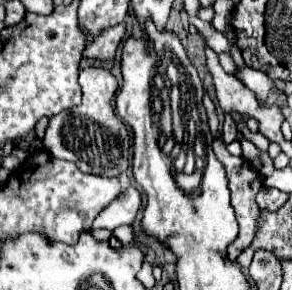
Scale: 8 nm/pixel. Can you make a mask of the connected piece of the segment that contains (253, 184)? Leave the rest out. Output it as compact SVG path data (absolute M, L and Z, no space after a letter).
M215 140L215 142L213 142L213 152L215 152L217 160L225 166L227 180L229 180L229 190L231 190L231 206L235 208L235 216L237 216L237 222L239 222L239 236L237 236L237 240L229 246L229 258L235 262L237 256L251 244L251 240L255 238L255 234L257 234L257 230L259 230L261 210L259 210L259 206L257 206L257 202L255 202L255 196L257 196L257 192L261 190L263 182L261 182L259 172L253 170L253 166L251 166L245 158L235 158L235 156L231 156L221 140Z

